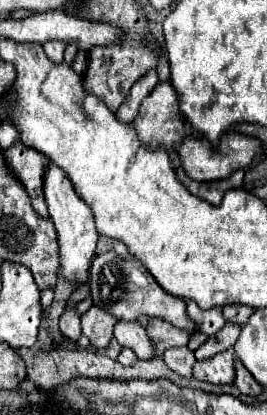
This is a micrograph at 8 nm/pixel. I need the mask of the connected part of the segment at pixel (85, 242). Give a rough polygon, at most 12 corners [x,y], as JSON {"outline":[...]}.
{"outline":[[48,164],[44,200],[60,274],[88,280],[98,230],[64,170]]}

